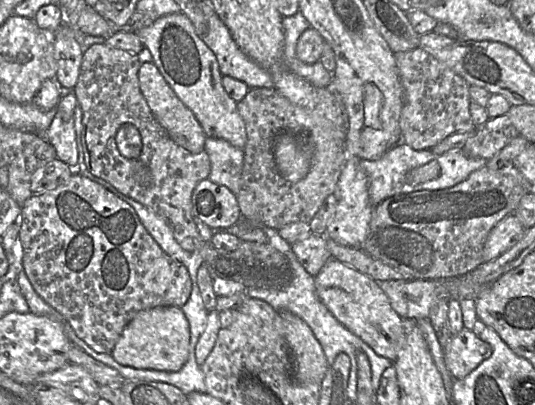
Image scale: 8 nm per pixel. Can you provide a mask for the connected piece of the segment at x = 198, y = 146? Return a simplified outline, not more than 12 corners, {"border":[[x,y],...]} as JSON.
{"border":[[153,62],[138,71],[156,120],[192,154],[206,134]]}

